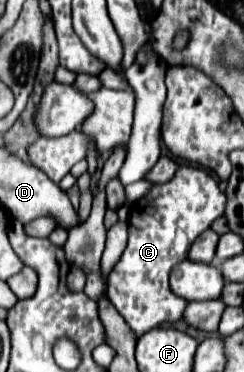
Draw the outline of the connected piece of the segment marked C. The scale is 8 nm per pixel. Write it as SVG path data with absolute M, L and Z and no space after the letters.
M182 165L178 169L178 173L174 175L174 179L170 179L168 183L162 183L162 185L154 185L146 197L142 197L130 205L128 247L108 275L108 299L120 311L120 315L126 319L128 327L134 331L136 337L144 335L146 331L150 331L162 323L176 323L182 319L188 301L170 289L170 281L168 281L170 271L174 269L174 265L188 259L190 245L218 217L222 217L224 211L226 211L226 193L220 191L218 181L208 171L204 171L200 167L190 167L190 165Z

